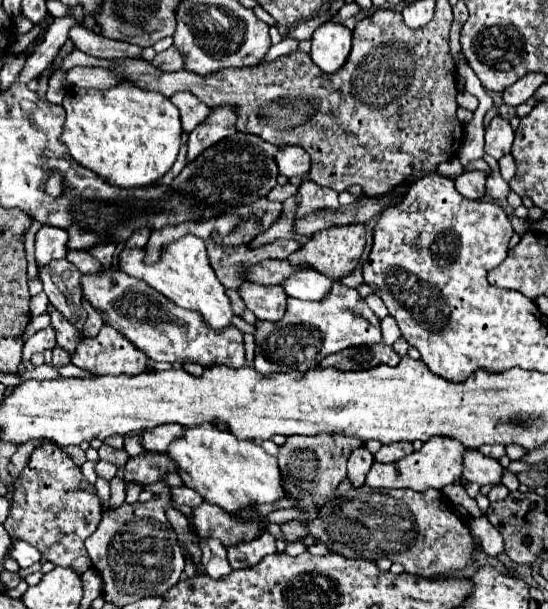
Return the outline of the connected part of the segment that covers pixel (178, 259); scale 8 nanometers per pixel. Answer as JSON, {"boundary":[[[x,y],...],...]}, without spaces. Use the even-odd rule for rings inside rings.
{"boundary":[[[183,236],[181,240],[175,240],[171,246],[163,248],[161,262],[157,264],[145,264],[143,262],[143,250],[123,250],[119,254],[119,270],[123,270],[129,276],[135,276],[139,280],[145,280],[151,288],[167,296],[171,302],[175,302],[181,308],[187,310],[197,310],[203,318],[203,322],[215,330],[221,332],[227,326],[231,326],[233,320],[233,308],[231,308],[231,298],[225,294],[223,284],[217,280],[209,258],[205,250],[205,242],[197,236]]]}

